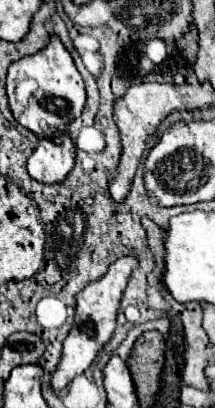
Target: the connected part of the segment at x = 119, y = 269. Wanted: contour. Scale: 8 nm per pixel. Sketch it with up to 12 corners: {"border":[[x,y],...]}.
{"border":[[135,257],[77,295],[53,391],[83,375],[113,337]]}

